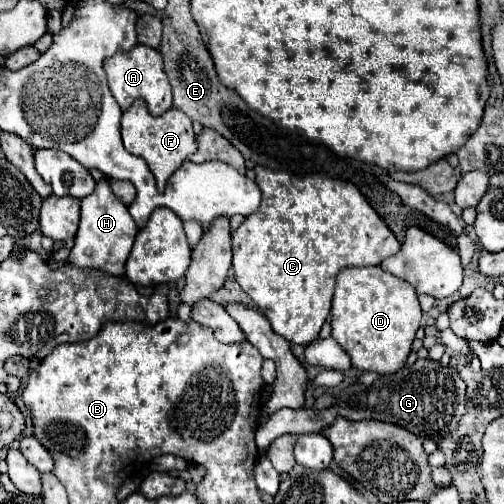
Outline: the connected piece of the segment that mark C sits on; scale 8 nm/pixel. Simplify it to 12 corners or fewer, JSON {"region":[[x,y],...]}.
{"region":[[254,170],[236,282],[292,344],[400,242],[352,182]]}

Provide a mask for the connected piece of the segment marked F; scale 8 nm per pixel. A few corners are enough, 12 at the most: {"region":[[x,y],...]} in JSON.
{"region":[[144,100],[122,114],[124,148],[146,160],[158,190],[196,152],[192,120],[152,116]]}

